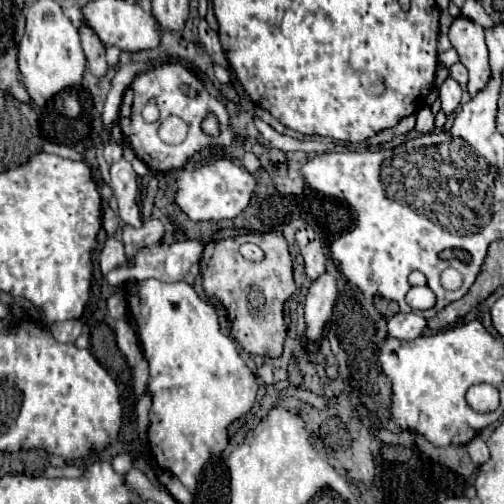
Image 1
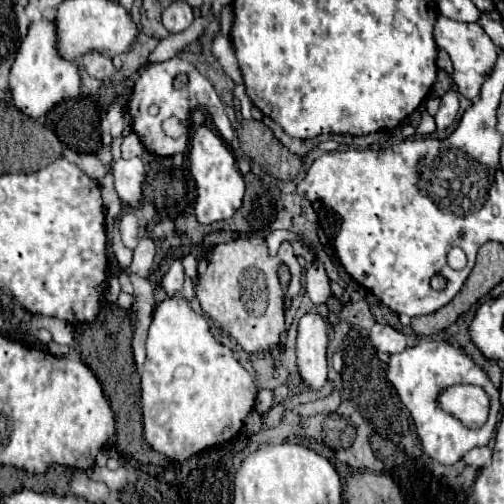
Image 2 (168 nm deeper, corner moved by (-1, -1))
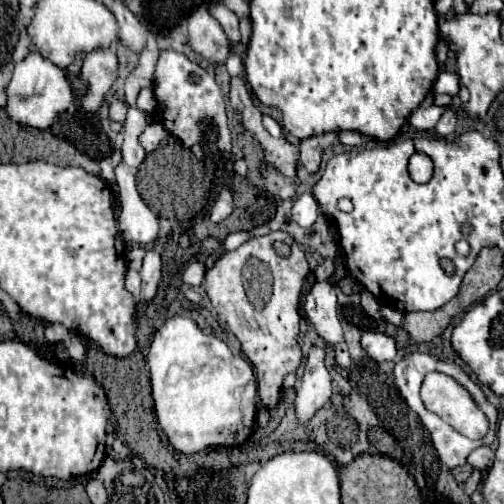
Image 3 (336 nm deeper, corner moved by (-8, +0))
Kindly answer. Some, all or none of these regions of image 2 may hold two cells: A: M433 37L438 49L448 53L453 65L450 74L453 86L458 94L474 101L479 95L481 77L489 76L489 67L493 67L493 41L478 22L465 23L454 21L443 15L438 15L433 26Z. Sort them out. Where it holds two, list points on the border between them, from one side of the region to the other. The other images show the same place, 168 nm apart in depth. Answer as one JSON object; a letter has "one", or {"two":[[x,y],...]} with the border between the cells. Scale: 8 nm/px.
{"A":"one"}

